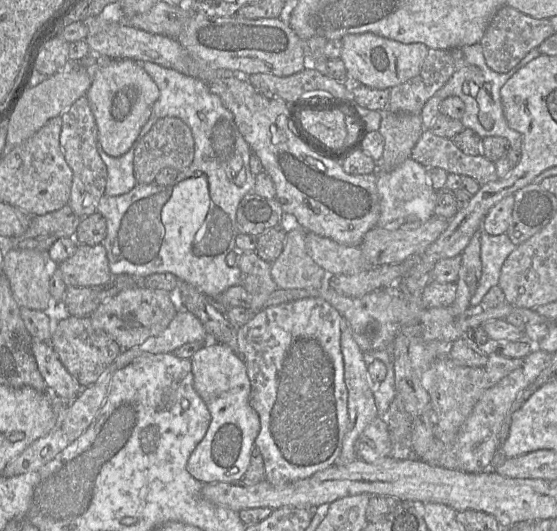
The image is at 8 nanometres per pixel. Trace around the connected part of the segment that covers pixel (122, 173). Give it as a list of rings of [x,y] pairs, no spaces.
[[[152,111],[152,115],[141,129],[137,139],[121,157],[111,157],[105,153],[97,142],[98,153],[107,168],[107,182],[104,194],[106,196],[120,196],[130,192],[138,183],[134,174],[134,155],[143,137],[151,130],[159,120]]]

